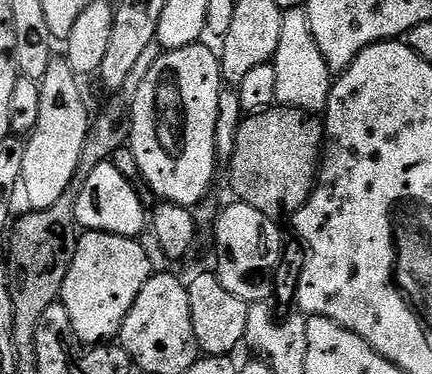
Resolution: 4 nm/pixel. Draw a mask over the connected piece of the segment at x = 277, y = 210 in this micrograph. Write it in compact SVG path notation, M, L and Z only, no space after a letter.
M274 106L263 112L246 115L235 134L235 150L228 157L229 184L240 203L255 206L259 214L278 222L288 221L309 201L319 171L323 151L323 124L314 113L298 108Z

